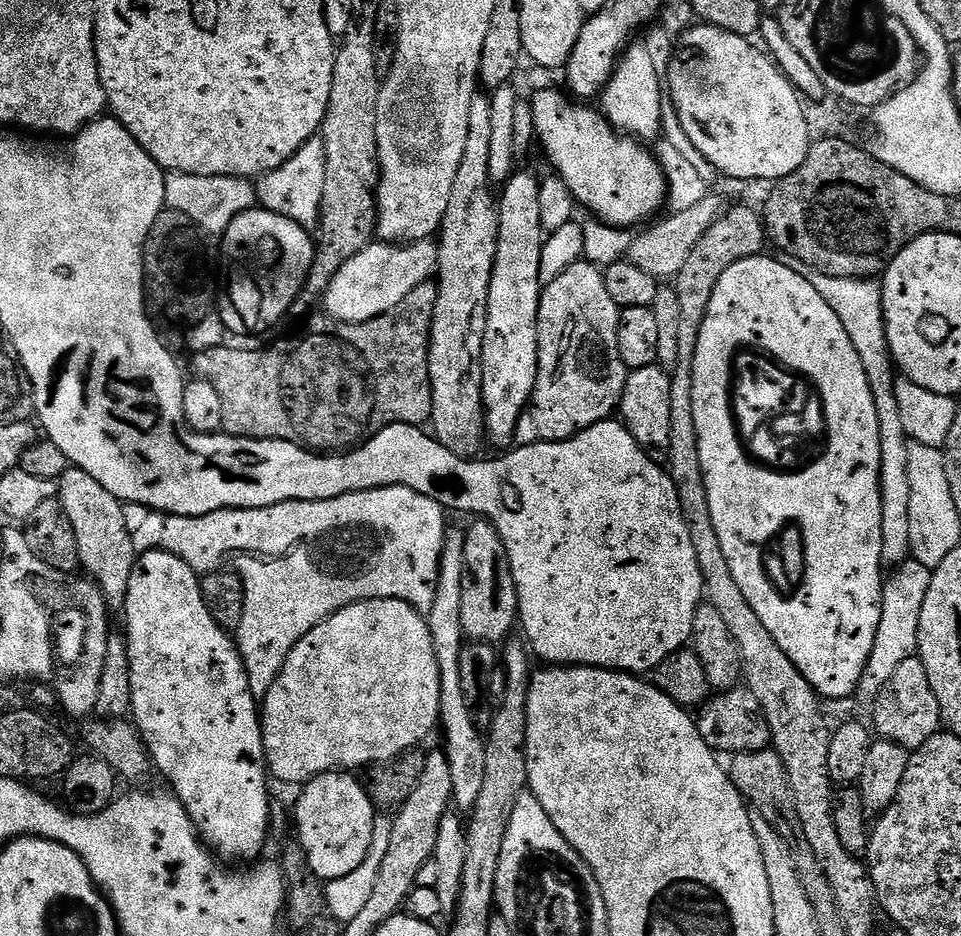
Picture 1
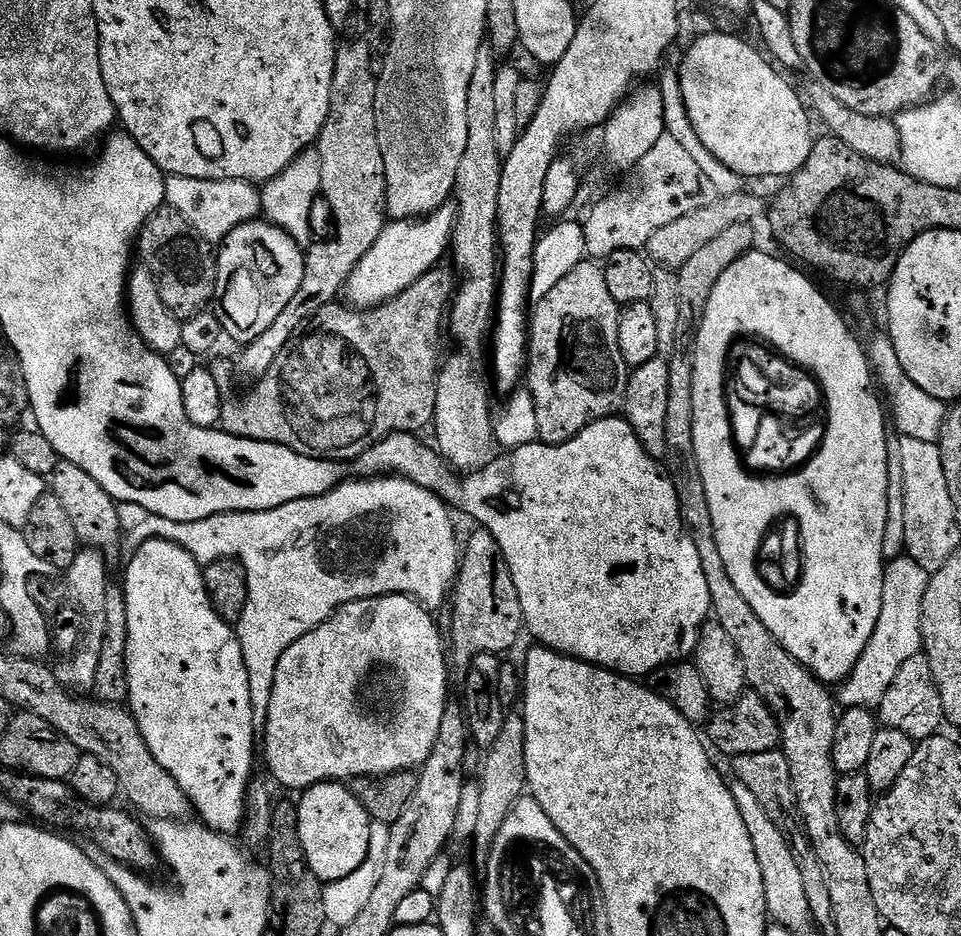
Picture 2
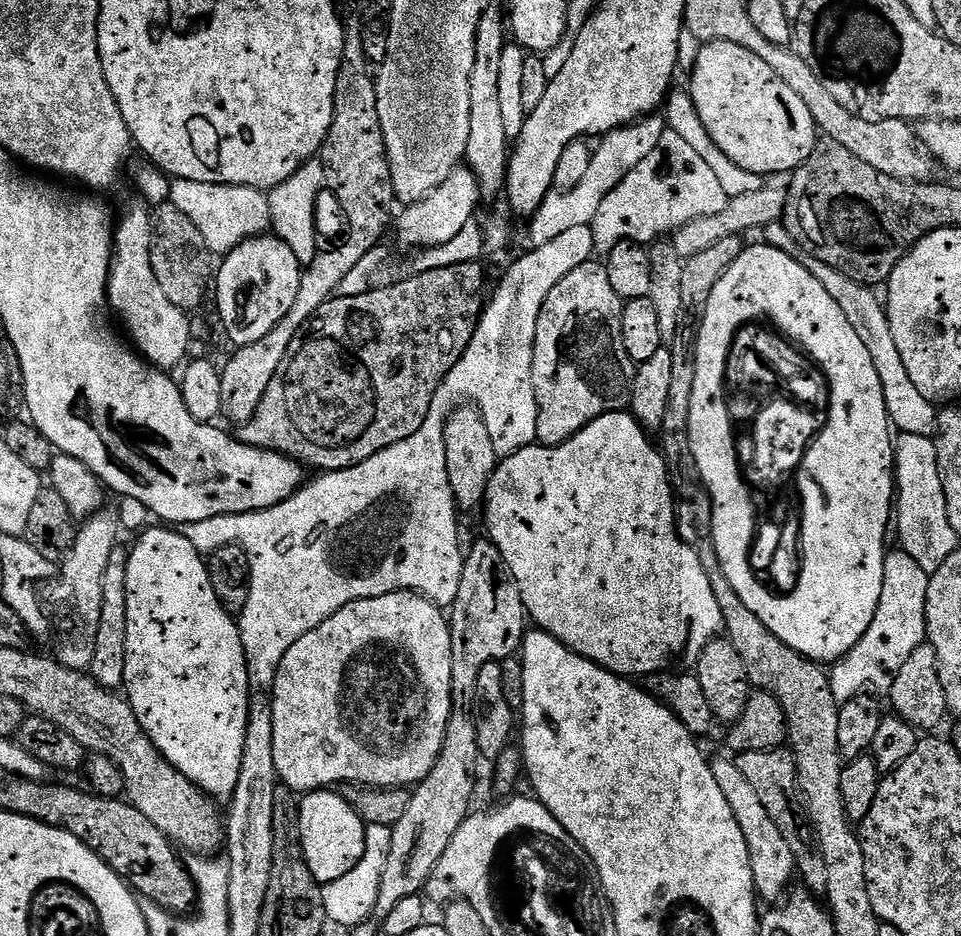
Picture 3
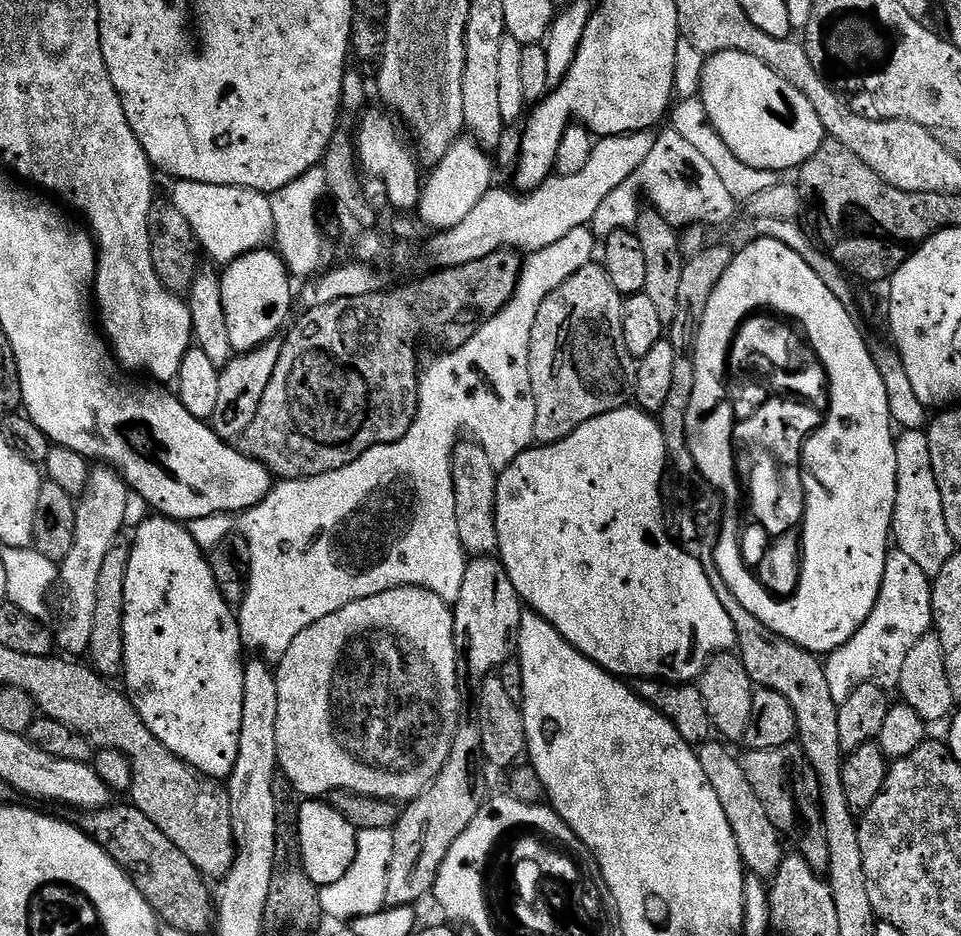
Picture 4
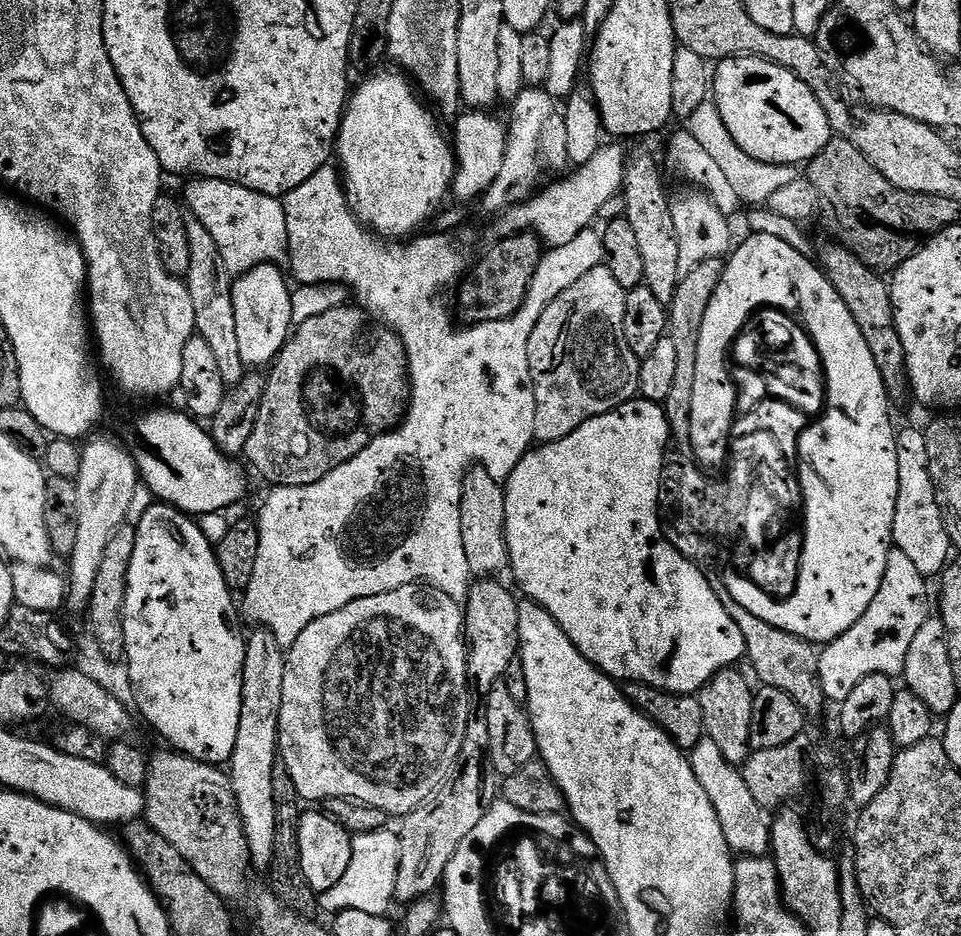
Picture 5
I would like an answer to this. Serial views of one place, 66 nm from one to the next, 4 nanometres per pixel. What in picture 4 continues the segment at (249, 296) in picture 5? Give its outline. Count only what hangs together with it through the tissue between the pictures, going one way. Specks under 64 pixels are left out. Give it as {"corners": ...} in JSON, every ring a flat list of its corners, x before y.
{"corners":[[260,248,246,254,227,265,220,280,230,340,237,353,254,352,281,335,280,327,289,323,292,300,294,304,294,280,279,251]]}

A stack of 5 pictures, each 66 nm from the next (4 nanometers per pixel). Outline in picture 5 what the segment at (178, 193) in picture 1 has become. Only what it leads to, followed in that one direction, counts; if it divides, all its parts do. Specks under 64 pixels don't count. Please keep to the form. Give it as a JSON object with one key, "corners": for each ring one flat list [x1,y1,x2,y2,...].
{"corners":[[192,178,184,188,183,203,187,211,197,216,218,244,226,269,235,278,254,270,259,264,283,265,288,258,286,210,275,196,246,190,246,186,225,180]]}

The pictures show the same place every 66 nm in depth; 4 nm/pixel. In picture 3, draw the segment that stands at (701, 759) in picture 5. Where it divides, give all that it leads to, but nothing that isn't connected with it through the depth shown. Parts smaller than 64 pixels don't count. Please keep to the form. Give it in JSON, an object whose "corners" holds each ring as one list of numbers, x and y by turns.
{"corners":[[713,759,711,766,714,770,714,779,718,781,718,787,722,789,726,802,730,802,730,810,734,810,734,818,738,818,738,826,742,829,742,838,746,838,746,850,750,850,750,870,754,870,754,886,756,887,757,897,761,901,772,900,768,902,783,900,789,891,790,885,793,883,793,881,791,882,792,876,794,880,797,875,796,859,790,850,790,842,786,842,786,838,782,838,782,830,778,830,778,826,774,826,774,822,770,819,770,814,766,814,766,806,762,806,758,793,750,787,750,782,746,782,746,777,743,776,742,770,738,770,735,759]]}

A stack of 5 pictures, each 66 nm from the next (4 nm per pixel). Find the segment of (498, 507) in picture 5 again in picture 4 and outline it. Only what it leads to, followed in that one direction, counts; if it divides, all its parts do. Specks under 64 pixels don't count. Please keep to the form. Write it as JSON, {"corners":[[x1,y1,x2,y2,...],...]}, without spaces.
{"corners":[[461,442,452,452,454,514,458,518,458,538,465,553,472,558,493,555,498,549,496,495,500,477,493,453,491,456,488,452,491,451,485,445,475,442]]}

